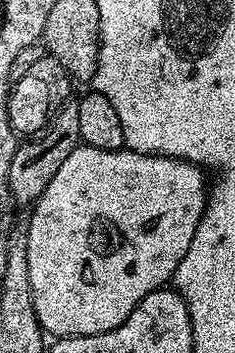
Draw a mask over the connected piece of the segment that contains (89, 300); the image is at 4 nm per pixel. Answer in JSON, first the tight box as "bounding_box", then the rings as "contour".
{"bounding_box":[29,145,208,337],"contour":[[[81,145],[65,157],[61,169],[57,169],[53,181],[41,193],[41,197],[31,207],[32,220],[29,221],[29,285],[33,293],[33,309],[37,313],[37,321],[44,332],[51,337],[66,337],[69,335],[96,335],[109,333],[109,329],[117,329],[131,316],[133,309],[146,295],[166,288],[174,280],[177,265],[181,265],[181,257],[189,253],[189,245],[193,241],[193,233],[197,233],[197,225],[204,211],[208,210],[207,179],[204,168],[197,167],[186,159],[170,159],[164,155],[146,155],[136,151],[109,149],[93,149]]]}

